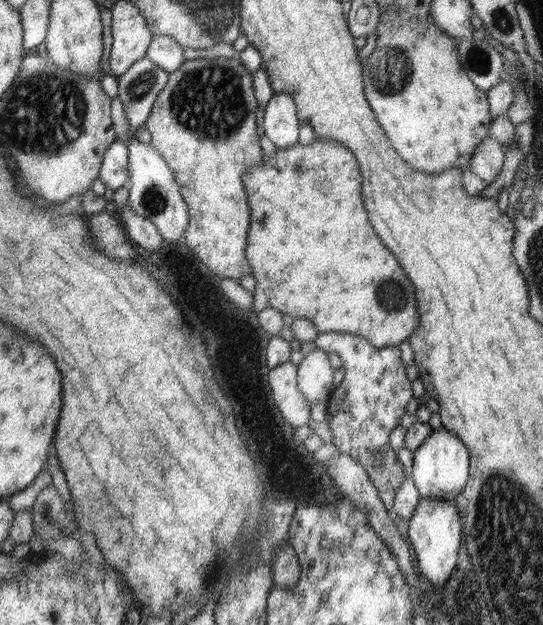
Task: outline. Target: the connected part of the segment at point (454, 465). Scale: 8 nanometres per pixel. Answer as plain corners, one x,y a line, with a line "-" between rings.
447,428
432,429
430,436
413,452
412,479
421,497
454,501
462,493
471,476
471,449

